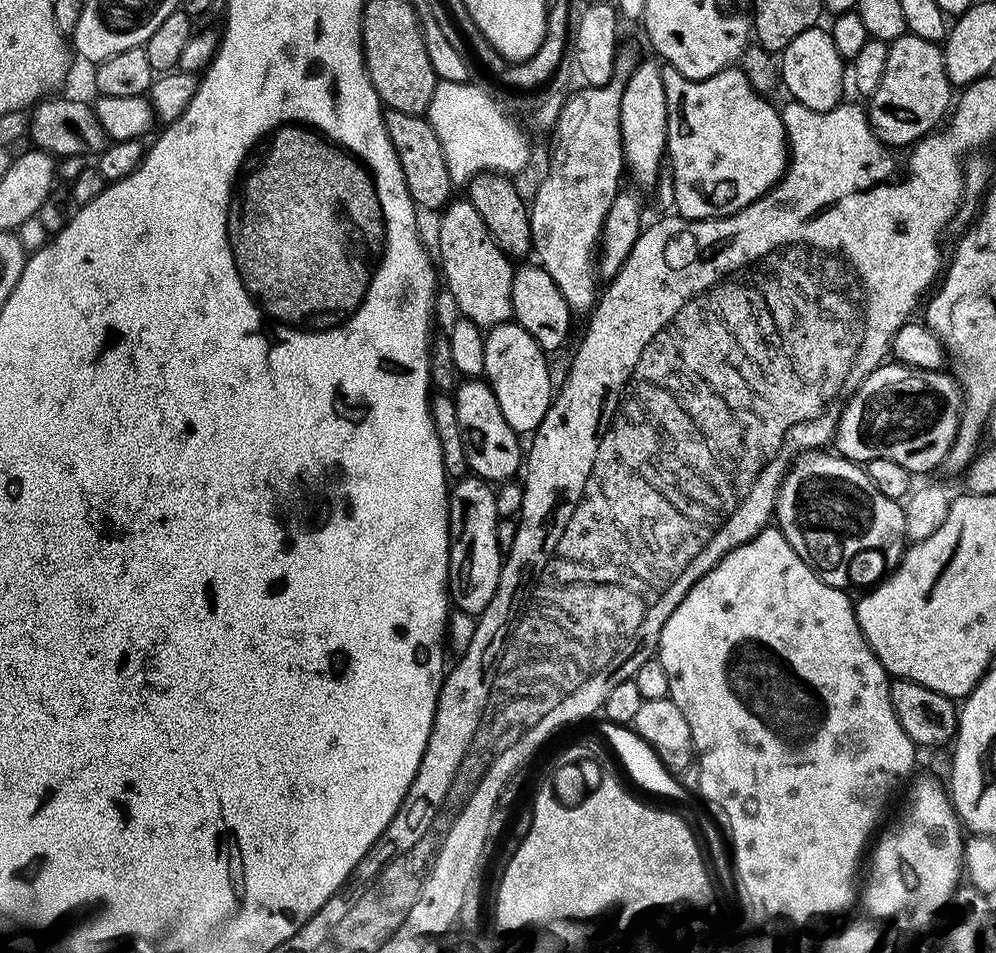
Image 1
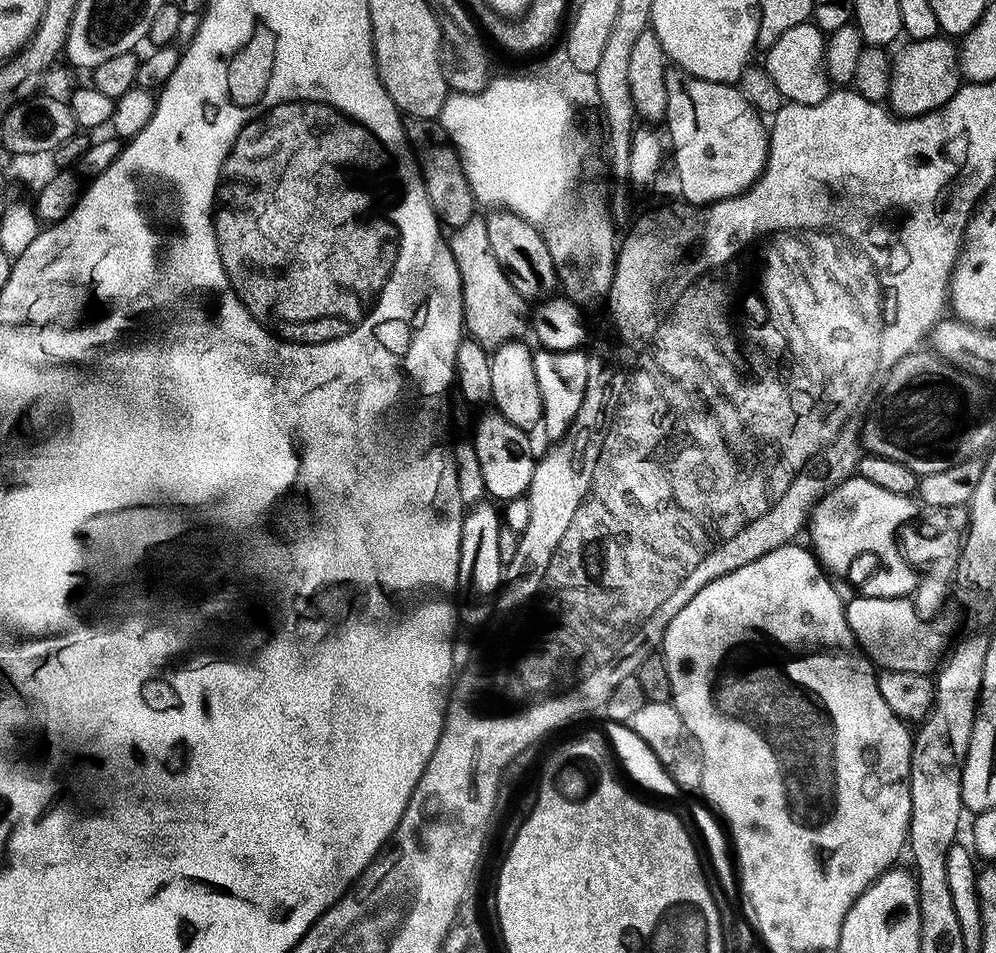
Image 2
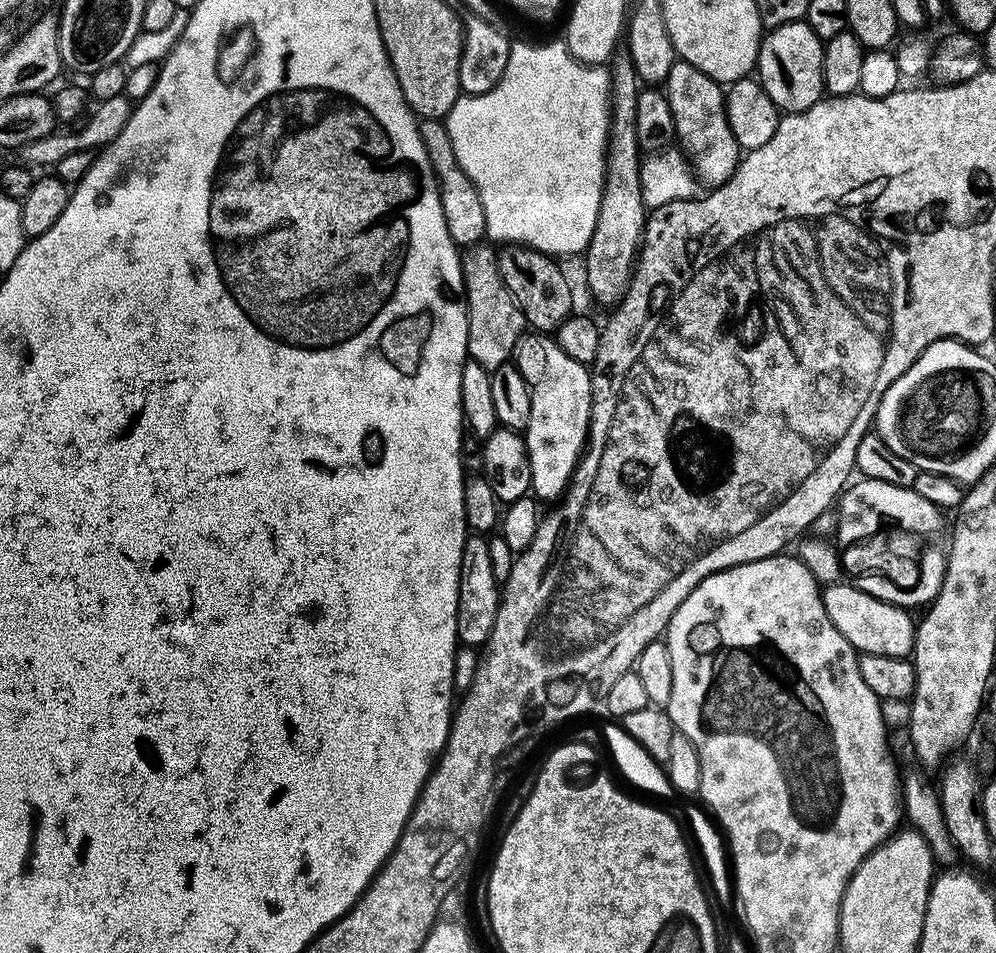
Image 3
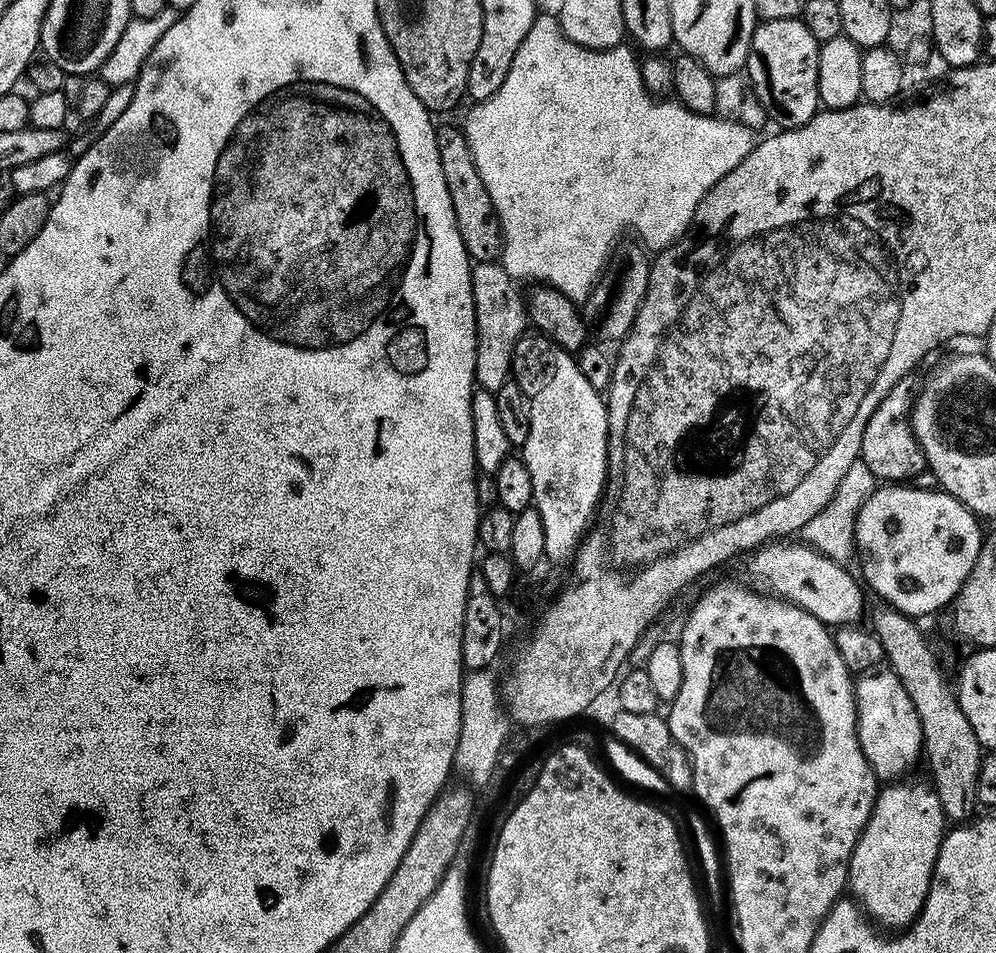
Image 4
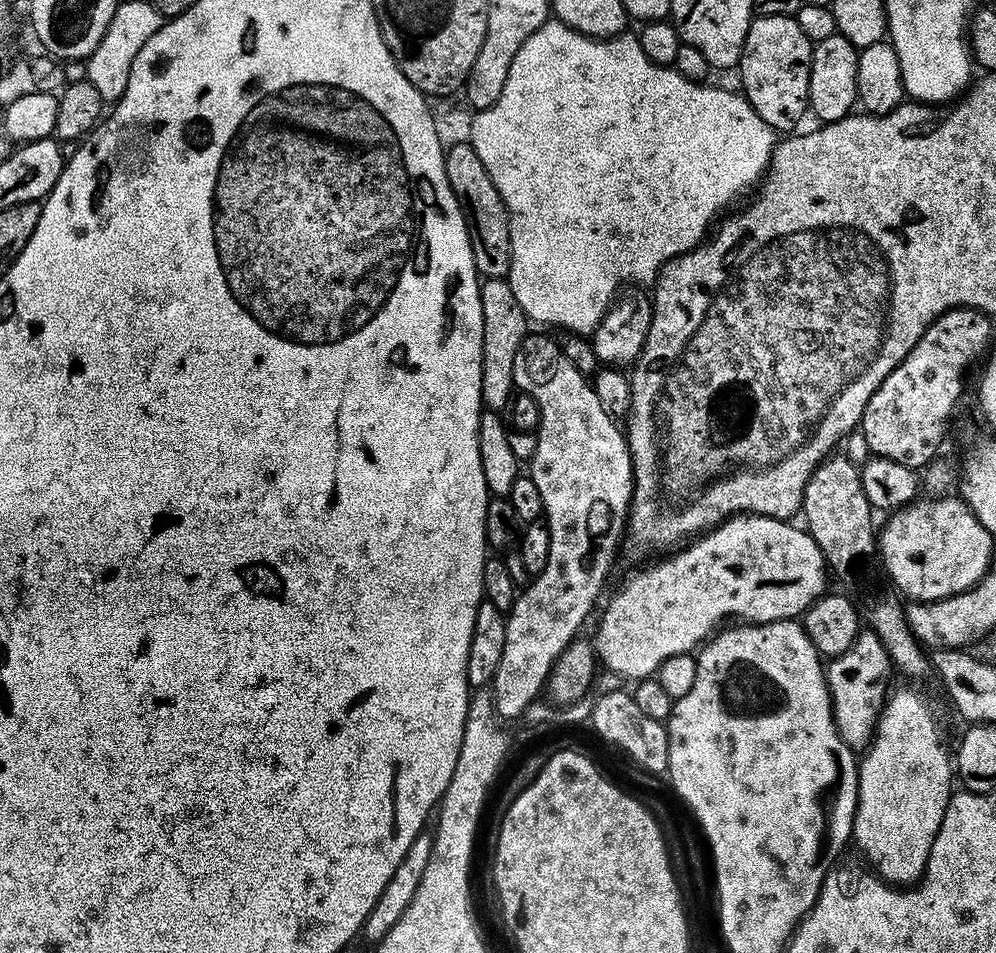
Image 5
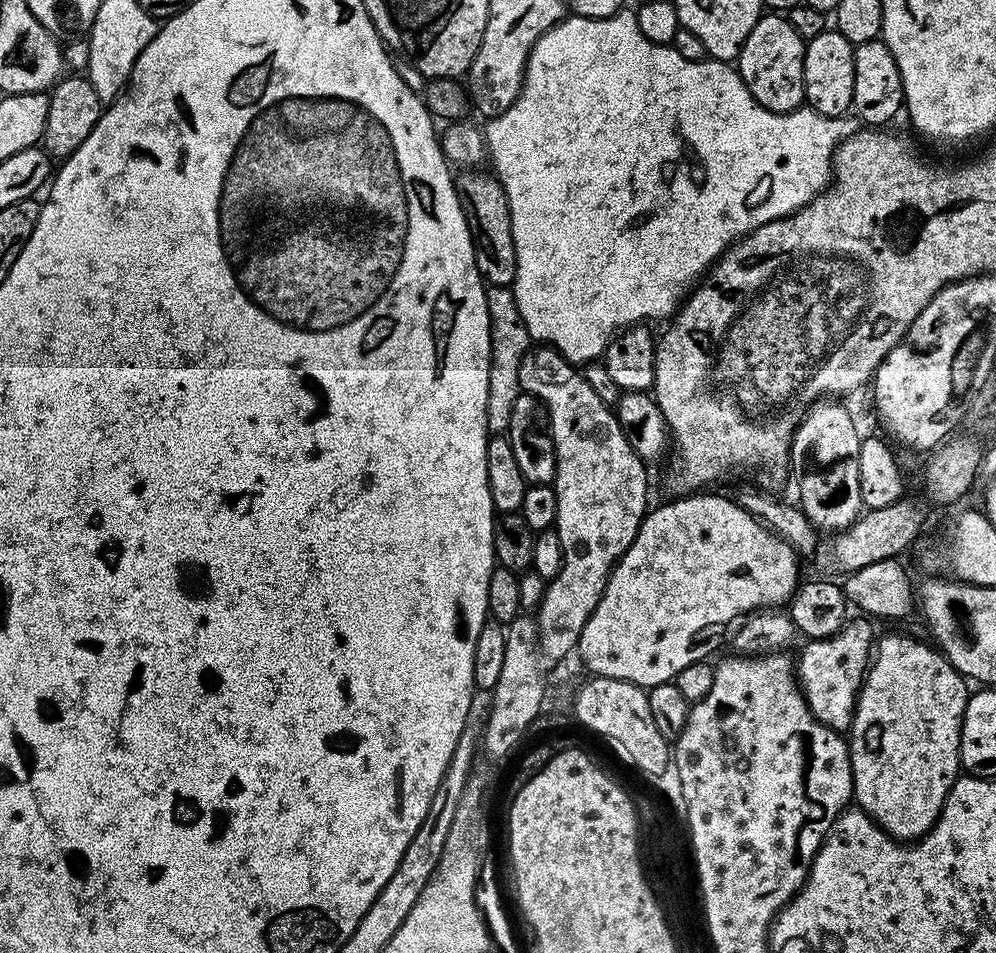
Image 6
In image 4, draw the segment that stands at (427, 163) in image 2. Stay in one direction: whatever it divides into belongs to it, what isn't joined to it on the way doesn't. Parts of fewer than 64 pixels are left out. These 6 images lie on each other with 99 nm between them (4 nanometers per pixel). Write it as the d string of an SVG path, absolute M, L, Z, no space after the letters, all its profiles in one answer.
M440 126L436 129L436 143L440 145L442 178L446 178L446 190L450 190L450 202L454 206L454 218L458 234L462 234L465 250L476 262L499 261L500 253L504 250L504 232L500 229L500 219L490 202L490 194L486 194L486 182L482 182L482 174L478 174L474 154L470 154L468 139L459 127Z

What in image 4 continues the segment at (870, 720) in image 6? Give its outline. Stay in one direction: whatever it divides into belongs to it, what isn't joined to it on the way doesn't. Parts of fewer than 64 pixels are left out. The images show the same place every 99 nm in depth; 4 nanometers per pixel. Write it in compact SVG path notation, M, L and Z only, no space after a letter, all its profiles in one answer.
M892 782L877 791L876 804L872 808L866 826L860 832L858 842L852 851L852 857L848 859L847 887L850 892L852 888L851 895L877 925L885 924L885 926L880 926L888 930L907 928L922 910L926 902L926 894L930 890L938 850L946 835L944 807L938 802L936 789L928 782L924 784L904 783L908 782Z

